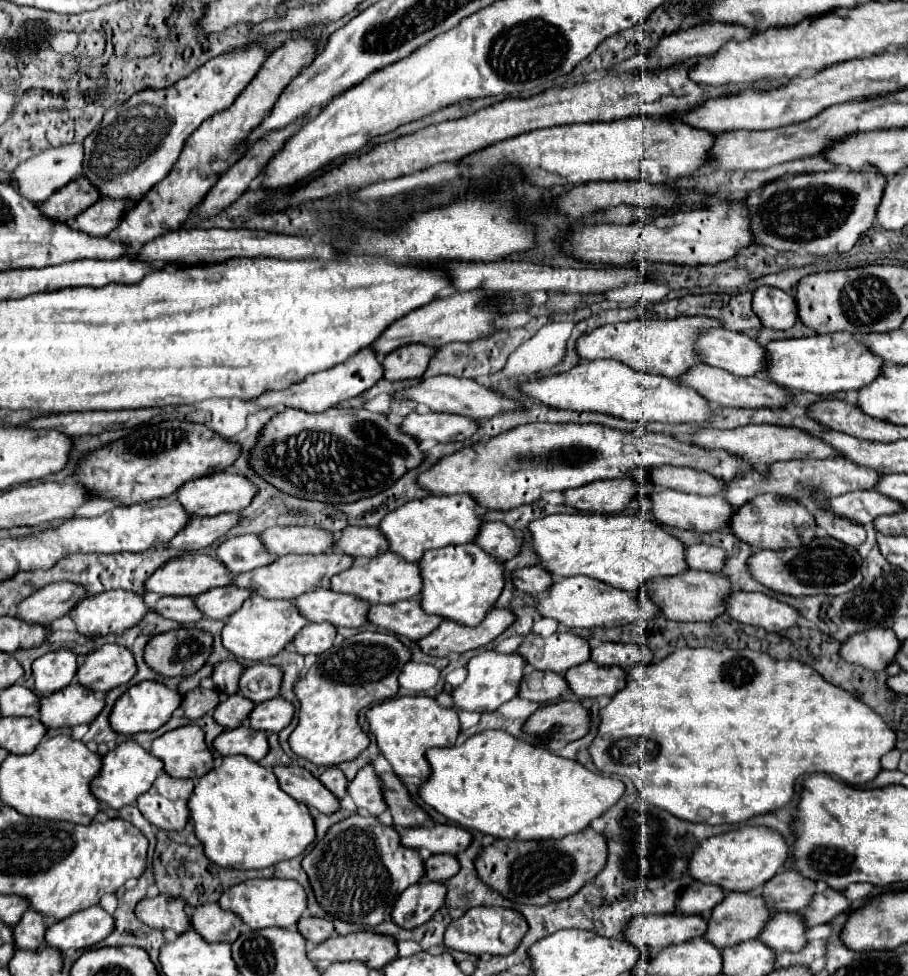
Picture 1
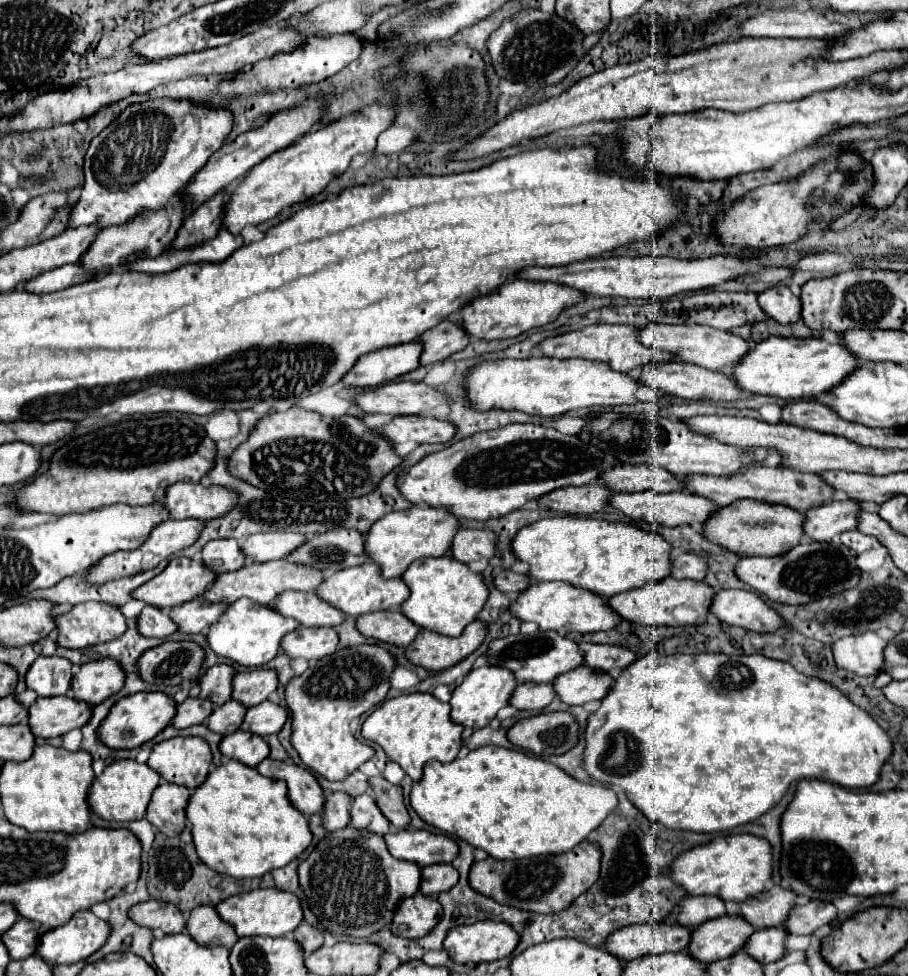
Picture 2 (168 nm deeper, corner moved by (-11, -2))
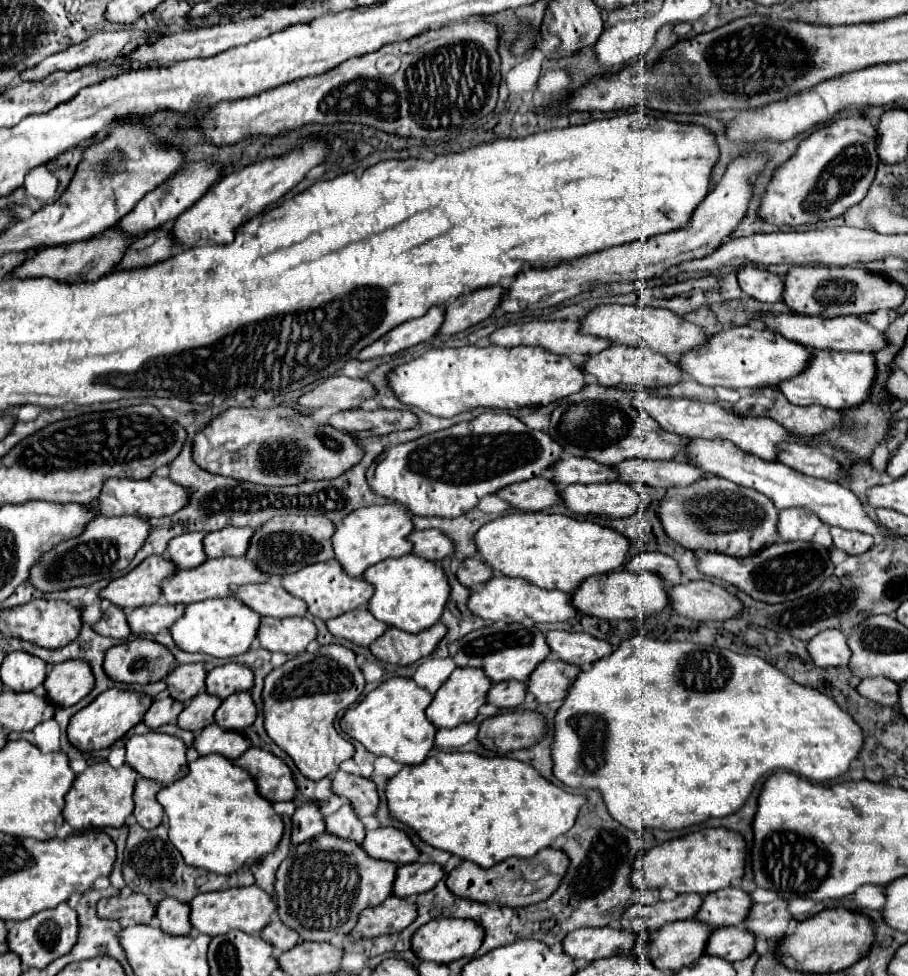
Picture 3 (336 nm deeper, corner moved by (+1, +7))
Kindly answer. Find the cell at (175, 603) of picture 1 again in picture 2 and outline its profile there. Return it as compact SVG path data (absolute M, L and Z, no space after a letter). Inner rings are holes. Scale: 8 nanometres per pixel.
M150 604L142 610L142 616L138 618L138 630L144 636L156 638L164 638L176 632L176 628L172 628L172 620L168 620L168 612Z

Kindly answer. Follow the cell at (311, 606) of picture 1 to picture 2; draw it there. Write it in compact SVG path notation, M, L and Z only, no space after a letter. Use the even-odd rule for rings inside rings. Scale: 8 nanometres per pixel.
M288 590L278 596L274 608L284 616L296 618L302 626L338 626L346 620L346 616L340 616L336 608L328 608L328 604L324 604L316 592Z

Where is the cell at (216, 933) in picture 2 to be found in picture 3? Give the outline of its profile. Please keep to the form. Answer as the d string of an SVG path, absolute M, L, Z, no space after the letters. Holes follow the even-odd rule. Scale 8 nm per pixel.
M164 899L156 905L156 915L160 923L160 929L170 935L188 935L192 931L190 919L188 919L188 905L176 901L176 899Z

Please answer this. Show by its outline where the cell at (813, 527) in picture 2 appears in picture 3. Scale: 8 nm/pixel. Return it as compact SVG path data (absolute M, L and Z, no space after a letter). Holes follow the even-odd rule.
M788 509L778 513L778 539L788 541L810 541L814 537L814 531L822 525L812 511L804 509Z

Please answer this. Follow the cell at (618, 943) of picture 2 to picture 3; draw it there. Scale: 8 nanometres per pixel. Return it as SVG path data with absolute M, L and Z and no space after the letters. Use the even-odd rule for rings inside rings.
M596 927L596 929L578 929L564 937L562 951L572 959L604 959L612 955L628 955L634 947L636 935L620 927Z

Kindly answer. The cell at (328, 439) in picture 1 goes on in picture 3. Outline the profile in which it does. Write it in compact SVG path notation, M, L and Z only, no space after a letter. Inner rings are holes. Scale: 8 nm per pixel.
M282 405L266 411L258 411L252 407L228 409L214 417L204 429L200 429L192 441L192 459L204 471L260 485L294 485L308 479L334 479L356 465L362 455L364 451L344 431L328 427L328 423L316 423L314 419L300 415L292 407Z

